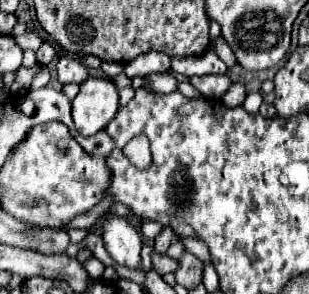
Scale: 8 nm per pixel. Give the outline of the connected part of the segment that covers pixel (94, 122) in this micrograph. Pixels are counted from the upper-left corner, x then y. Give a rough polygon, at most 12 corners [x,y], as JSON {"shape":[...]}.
{"shape":[[87,78],[73,100],[83,136],[103,130],[119,108],[109,78]]}

